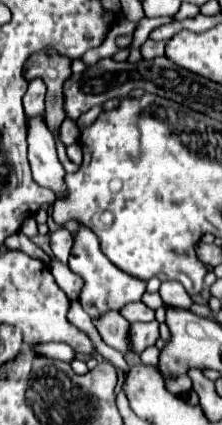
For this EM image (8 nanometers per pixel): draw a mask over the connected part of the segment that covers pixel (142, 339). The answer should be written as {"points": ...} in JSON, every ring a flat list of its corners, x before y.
{"points":[[157,321,129,325,129,343,131,343,133,353,141,353,143,349,155,345,157,337,159,337,159,323]]}

